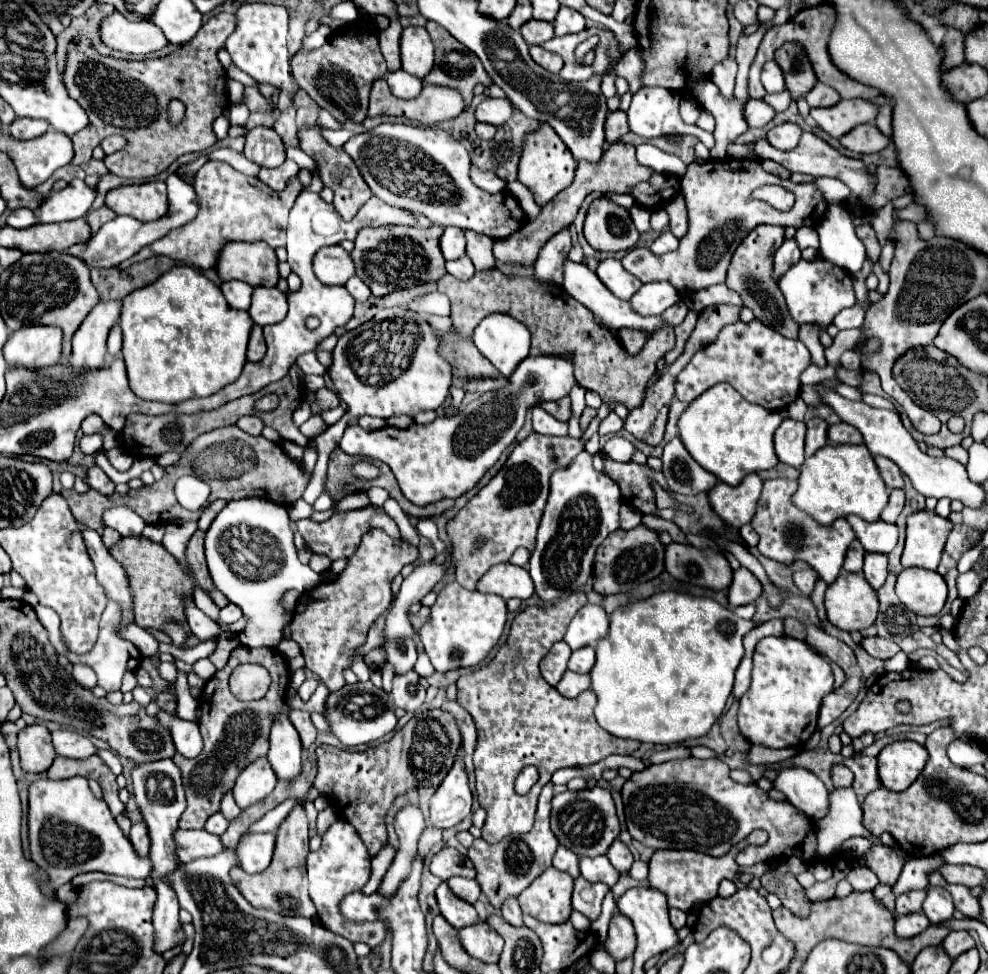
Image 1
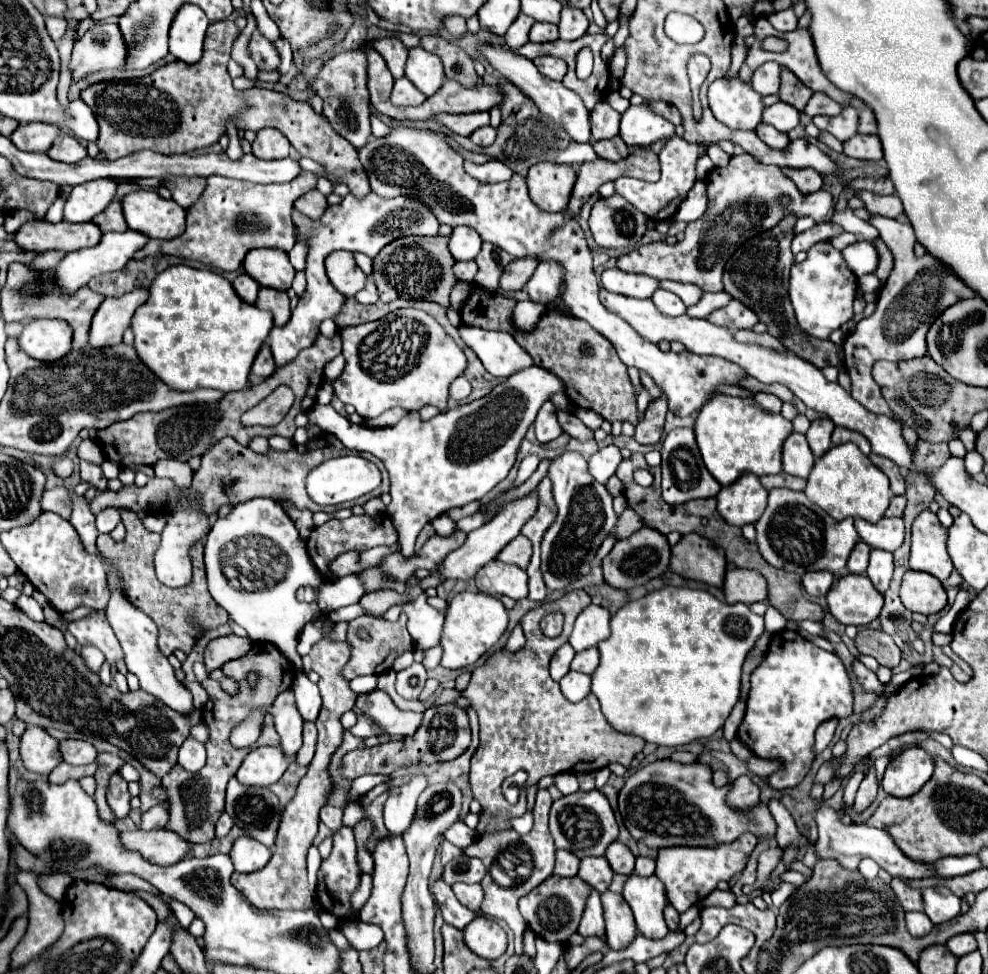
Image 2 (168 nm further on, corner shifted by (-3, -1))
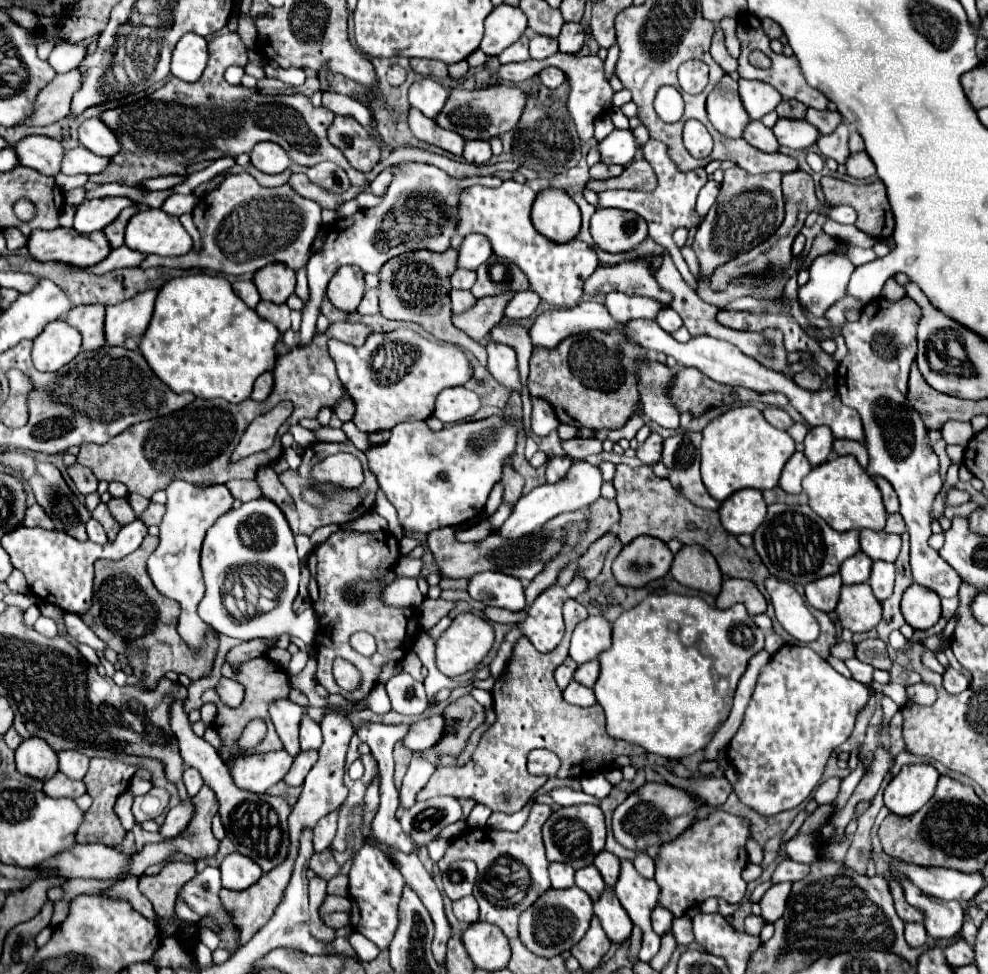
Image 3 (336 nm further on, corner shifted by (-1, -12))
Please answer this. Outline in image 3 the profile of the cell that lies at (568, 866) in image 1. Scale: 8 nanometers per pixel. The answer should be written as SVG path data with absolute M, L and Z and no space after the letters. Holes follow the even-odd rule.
M550 864L550 880L554 888L570 888L574 886L574 868L570 864Z

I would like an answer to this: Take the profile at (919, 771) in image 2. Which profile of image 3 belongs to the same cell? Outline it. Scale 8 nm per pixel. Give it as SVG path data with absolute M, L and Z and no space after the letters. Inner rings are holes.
M908 764L890 780L884 790L884 804L898 816L918 812L936 790L938 770L932 764Z

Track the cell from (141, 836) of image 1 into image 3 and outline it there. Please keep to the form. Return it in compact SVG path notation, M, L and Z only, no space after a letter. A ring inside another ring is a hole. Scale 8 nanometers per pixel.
M190 800L178 804L176 808L168 810L166 820L164 820L164 824L160 826L160 834L162 834L164 838L174 838L174 836L178 836L180 832L186 830L186 826L188 826L190 820L192 820L192 816L194 816L194 804L192 804Z

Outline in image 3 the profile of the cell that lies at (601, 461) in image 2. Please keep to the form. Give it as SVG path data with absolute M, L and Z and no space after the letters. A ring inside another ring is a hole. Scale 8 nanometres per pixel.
M574 462L568 470L568 476L564 476L560 482L544 484L544 486L534 488L530 494L524 494L518 500L516 508L512 510L510 518L500 528L500 532L504 538L520 538L524 534L530 534L532 530L546 524L546 520L550 520L562 512L574 512L574 510L590 506L594 500L600 498L600 486L602 486L602 476L596 466L592 466L588 462Z

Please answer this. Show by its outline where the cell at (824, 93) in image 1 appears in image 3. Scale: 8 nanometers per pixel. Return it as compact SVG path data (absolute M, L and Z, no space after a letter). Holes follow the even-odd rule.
M808 108L806 120L810 124L814 124L822 134L828 134L828 132L834 132L836 130L836 126L842 122L842 116L838 112L830 112L830 110Z

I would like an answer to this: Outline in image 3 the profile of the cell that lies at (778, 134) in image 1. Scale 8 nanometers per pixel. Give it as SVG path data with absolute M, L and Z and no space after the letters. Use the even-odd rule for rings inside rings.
M752 120L746 126L746 132L742 134L742 138L746 138L748 144L752 144L754 148L758 148L762 152L778 152L778 140L776 140L776 136L760 120Z

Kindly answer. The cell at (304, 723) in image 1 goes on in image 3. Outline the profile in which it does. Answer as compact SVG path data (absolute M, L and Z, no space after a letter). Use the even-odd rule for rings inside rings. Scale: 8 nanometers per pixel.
M314 750L298 754L298 756L294 758L294 764L292 764L290 772L284 776L284 782L286 782L288 786L300 786L300 784L304 782L306 774L310 772L310 768L314 766L316 758L318 758L318 752L314 752Z

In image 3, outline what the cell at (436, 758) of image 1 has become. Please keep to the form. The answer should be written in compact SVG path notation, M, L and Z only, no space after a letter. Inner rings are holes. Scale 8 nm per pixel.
M470 694L450 702L446 706L446 732L434 746L440 754L458 754L464 750L468 736L484 722L484 706L480 706Z

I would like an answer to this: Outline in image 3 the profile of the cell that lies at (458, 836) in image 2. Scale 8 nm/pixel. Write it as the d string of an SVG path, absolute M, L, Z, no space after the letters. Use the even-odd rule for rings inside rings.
M444 838L432 840L432 842L428 844L428 856L430 856L434 862L438 862L438 860L444 856L446 848L448 848L448 840L444 840Z

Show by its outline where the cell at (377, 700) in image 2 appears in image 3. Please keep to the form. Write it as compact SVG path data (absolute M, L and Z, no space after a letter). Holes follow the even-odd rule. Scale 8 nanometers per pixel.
M444 714L422 718L410 726L410 732L404 738L404 744L414 752L428 750L432 748L432 744L438 744L438 740L442 738L444 726L446 726Z

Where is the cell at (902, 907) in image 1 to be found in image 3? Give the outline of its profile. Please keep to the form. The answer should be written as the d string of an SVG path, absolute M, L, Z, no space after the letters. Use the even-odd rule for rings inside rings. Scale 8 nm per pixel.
M890 880L890 892L892 892L892 896L894 896L894 906L896 906L896 912L898 912L898 916L904 920L904 922L922 922L922 912L918 912L914 906L910 906L908 902L906 902L906 898L904 898L904 894L902 894L902 888L894 882L894 880Z

